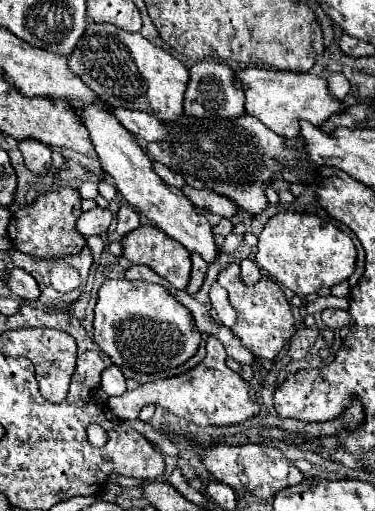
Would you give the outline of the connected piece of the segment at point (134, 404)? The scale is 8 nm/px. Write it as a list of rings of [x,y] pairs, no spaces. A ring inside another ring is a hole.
[[[210,337],[206,343],[206,351],[208,353],[202,359],[202,363],[198,363],[194,369],[178,377],[144,383],[132,391],[122,393],[120,397],[110,397],[108,399],[110,411],[118,419],[137,419],[140,409],[152,403],[152,405],[162,405],[170,413],[184,417],[186,421],[192,421],[196,425],[234,425],[234,423],[244,423],[254,415],[258,415],[260,405],[256,403],[256,393],[238,373],[228,369],[226,351],[222,343]]]

